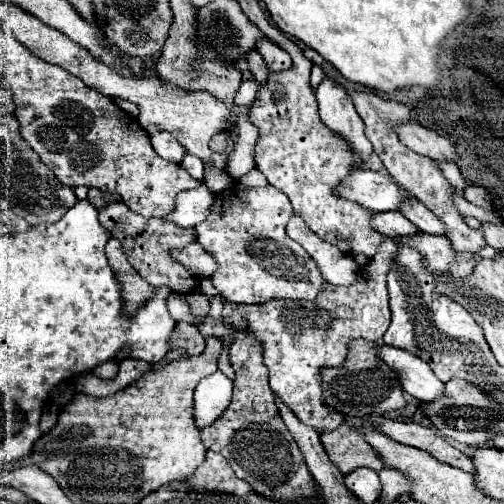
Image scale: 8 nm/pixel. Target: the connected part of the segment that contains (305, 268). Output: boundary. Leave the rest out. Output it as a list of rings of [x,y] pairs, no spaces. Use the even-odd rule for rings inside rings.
[[[236,186],[236,188],[230,188],[230,192],[216,194],[210,206],[210,216],[206,224],[196,226],[196,242],[202,244],[202,248],[206,248],[206,252],[214,256],[216,270],[214,270],[214,276],[210,276],[208,280],[228,302],[262,304],[274,298],[312,300],[318,294],[318,290],[324,284],[322,274],[318,272],[312,258],[304,252],[304,248],[292,238],[288,238],[288,234],[284,232],[284,226],[290,216],[292,216],[290,200],[286,198],[284,192],[280,192],[274,186],[266,186],[266,188]]]

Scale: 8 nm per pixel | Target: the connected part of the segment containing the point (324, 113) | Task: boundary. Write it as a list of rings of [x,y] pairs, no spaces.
[[[326,76],[316,90],[316,100],[322,122],[350,144],[358,164],[366,164],[372,154],[372,144],[364,134],[364,122],[358,116],[346,88]]]

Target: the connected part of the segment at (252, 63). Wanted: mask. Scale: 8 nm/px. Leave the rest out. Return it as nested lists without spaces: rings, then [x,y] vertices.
[[[254,50],[254,52],[250,52],[250,54],[246,56],[246,62],[248,62],[248,68],[250,68],[254,80],[256,80],[260,86],[264,86],[268,74],[270,74],[270,70],[266,68],[266,62],[262,60],[262,56]]]

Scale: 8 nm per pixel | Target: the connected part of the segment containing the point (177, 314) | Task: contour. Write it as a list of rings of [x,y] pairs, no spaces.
[[[170,292],[166,298],[168,310],[176,322],[192,322],[200,334],[216,332],[220,336],[230,336],[230,364],[236,370],[234,394],[226,412],[210,426],[200,430],[202,442],[208,450],[220,452],[238,478],[246,480],[256,492],[274,500],[306,500],[306,496],[314,496],[314,480],[308,472],[304,456],[296,446],[292,434],[288,432],[278,406],[274,402],[274,392],[268,386],[268,368],[264,364],[264,348],[256,336],[250,336],[248,330],[238,330],[232,326],[230,318],[220,316],[214,320],[212,316],[204,316],[200,322],[194,314],[186,298],[178,292]]]

